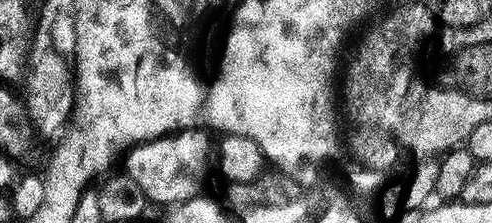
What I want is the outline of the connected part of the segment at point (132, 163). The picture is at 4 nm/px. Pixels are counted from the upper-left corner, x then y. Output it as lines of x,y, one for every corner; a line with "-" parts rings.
194,129
141,144
126,154
125,173
143,189
146,200
152,204
155,202
174,207
188,203
202,194
204,176
209,171
209,159
213,157
210,138
212,136
208,132

